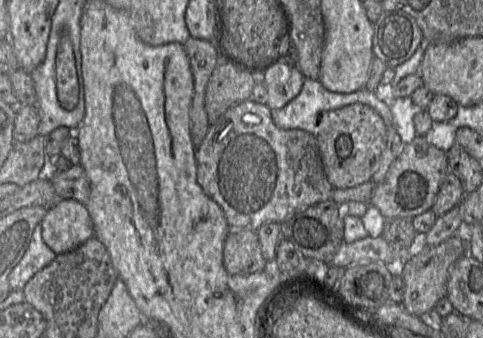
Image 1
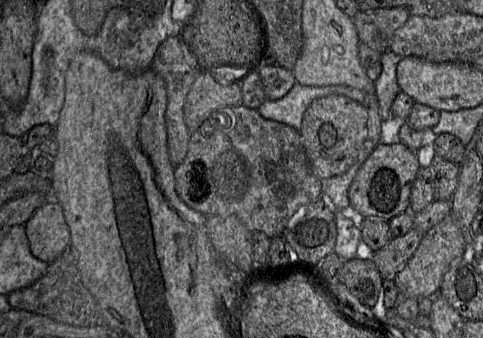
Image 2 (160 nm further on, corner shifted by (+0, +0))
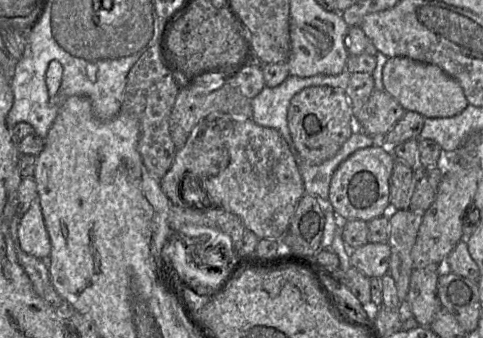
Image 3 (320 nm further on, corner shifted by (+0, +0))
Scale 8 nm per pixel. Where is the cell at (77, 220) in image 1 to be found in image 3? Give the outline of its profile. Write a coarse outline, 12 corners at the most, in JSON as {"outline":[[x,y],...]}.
{"outline":[[38,199],[21,216],[24,252],[48,259],[51,241]]}

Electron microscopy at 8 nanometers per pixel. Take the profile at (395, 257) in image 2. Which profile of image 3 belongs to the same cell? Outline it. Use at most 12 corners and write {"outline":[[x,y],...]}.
{"outline":[[385,243],[355,248],[351,267],[368,278],[388,274],[391,250]]}

